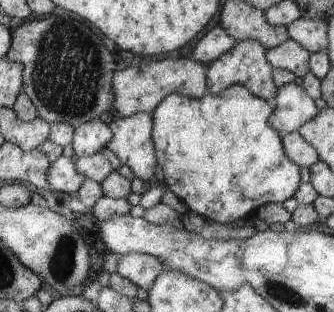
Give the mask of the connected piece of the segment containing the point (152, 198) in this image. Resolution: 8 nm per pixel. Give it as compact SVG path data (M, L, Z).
M138 112L128 117L118 115L116 120L109 125L109 128L113 133L113 138L107 145L108 149L115 153L122 164L130 167L135 177L140 177L146 183L146 191L141 195L139 204L145 210L154 207L161 202L166 191L162 186L155 184L157 181L154 177L154 169L158 161L155 156L154 118L146 112Z

